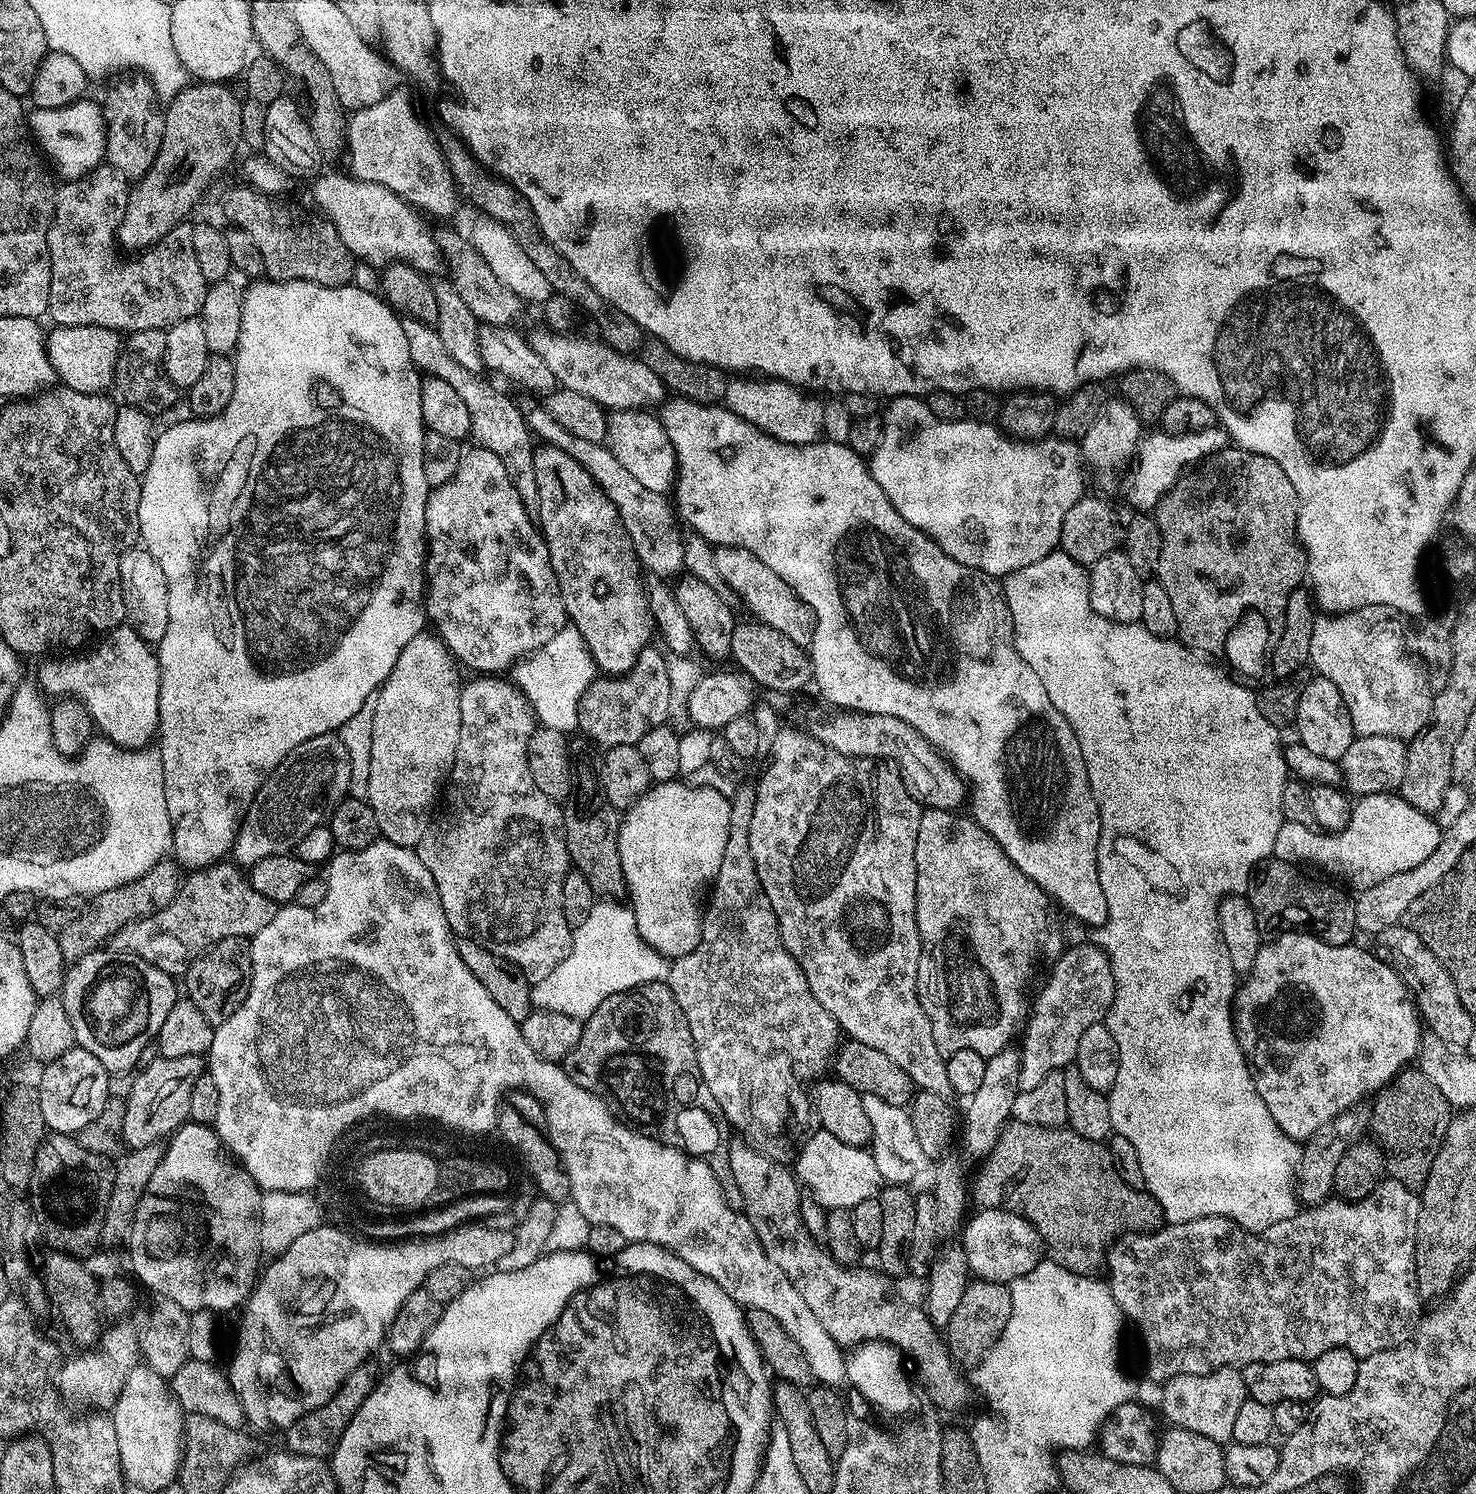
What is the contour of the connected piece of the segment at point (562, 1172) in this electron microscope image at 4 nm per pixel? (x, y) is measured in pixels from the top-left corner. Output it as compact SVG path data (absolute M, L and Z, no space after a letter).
M523 1090L511 1093L511 1100L512 1104L505 1103L501 1107L498 1132L504 1135L504 1140L510 1147L517 1148L524 1155L524 1160L528 1163L529 1170L532 1171L532 1180L536 1183L537 1190L540 1191L537 1193L546 1200L567 1201L571 1197L569 1179L564 1165L560 1163L560 1155L556 1153L556 1148L549 1140L547 1131L542 1127L543 1106L536 1101L536 1097L529 1096Z

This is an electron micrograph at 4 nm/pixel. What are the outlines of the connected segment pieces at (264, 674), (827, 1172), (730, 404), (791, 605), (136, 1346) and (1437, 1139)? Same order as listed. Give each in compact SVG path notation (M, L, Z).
M260 278L242 295L242 334L238 336L238 346L234 353L234 394L230 402L218 413L217 416L207 418L191 418L180 423L169 423L169 428L164 433L159 433L154 442L154 454L150 458L150 466L142 473L140 485L140 505L138 506L137 522L140 523L139 539L148 553L162 566L162 574L168 579L168 609L170 622L166 626L166 634L160 639L155 649L156 657L160 660L160 693L158 694L160 706L160 726L158 729L158 751L162 762L162 774L166 786L166 810L170 814L172 823L172 852L181 869L199 870L209 868L212 864L223 861L232 851L232 844L236 840L236 830L244 813L248 811L249 804L256 796L256 791L264 784L264 777L273 772L295 748L302 746L310 738L318 738L318 734L336 732L350 718L359 712L365 711L364 704L377 695L381 684L387 680L388 675L394 670L398 662L398 654L417 634L425 631L426 609L424 598L426 595L426 502L430 487L426 478L424 462L424 436L426 429L422 418L422 390L420 381L422 372L411 360L409 343L402 330L402 319L394 311L391 304L385 302L379 295L367 292L364 288L356 288L355 283L341 284L338 288L329 288L322 284L315 284L309 280L282 280L275 281L271 278Z
M816 1130L816 1133L805 1142L804 1149L796 1160L794 1175L807 1191L808 1188L812 1191L813 1198L824 1207L824 1210L851 1210L858 1206L858 1202L873 1199L882 1188L878 1166L874 1166L874 1158L867 1147L846 1146L846 1142L838 1142L834 1134L823 1130Z
M731 379L724 397L725 407L784 444L805 447L821 439L823 403L817 397L806 398L803 391L784 381L752 380L755 379Z
M727 546L717 547L715 555L721 585L729 593L732 591L752 611L751 615L755 619L766 626L774 626L774 630L786 634L786 638L790 638L790 642L794 642L799 648L807 649L811 645L816 629L816 617L796 597L796 591L786 582L782 582L782 578L778 578L778 574L774 574L774 570L770 570L770 566L762 562L762 558L745 548Z
M130 1320L117 1321L102 1336L98 1347L82 1352L53 1369L52 1381L56 1391L66 1400L83 1400L86 1405L98 1410L110 1410L124 1388L127 1378L141 1363L141 1333Z
M1416 1066L1405 1068L1372 1102L1370 1132L1384 1153L1385 1173L1391 1179L1402 1182L1402 1186L1420 1190L1452 1121L1452 1105L1442 1098L1438 1086L1434 1086L1434 1082L1430 1082L1430 1078L1426 1078L1426 1074L1422 1074Z

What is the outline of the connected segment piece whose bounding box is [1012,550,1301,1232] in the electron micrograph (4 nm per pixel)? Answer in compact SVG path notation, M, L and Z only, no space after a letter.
M1057 550L1050 553L1046 558L1042 558L1042 563L1044 564L1044 568L1036 568L1032 564L1024 568L1027 570L1028 576L1020 576L1020 584L1012 584L1012 602L1016 604L1016 608L1020 608L1020 632L1026 632L1026 634L1024 634L1024 640L1022 640L1022 643L1019 643L1019 648L1026 652L1026 656L1036 656L1036 669L1034 669L1034 674L1044 672L1042 680L1050 680L1052 686L1062 686L1066 680L1086 680L1086 694L1050 694L1050 702L1054 702L1054 706L1058 706L1058 710L1062 710L1066 722L1070 722L1070 726L1078 738L1078 746L1082 746L1082 758L1086 758L1086 774L1090 778L1090 786L1094 790L1094 798L1098 802L1098 810L1100 811L1098 882L1102 886L1102 894L1106 894L1108 921L1102 925L1102 930L1095 933L1095 936L1097 936L1094 937L1094 940L1099 947L1103 948L1104 953L1108 956L1108 961L1112 963L1114 990L1116 991L1116 997L1112 1005L1108 1007L1108 1014L1106 1017L1106 1023L1110 1030L1110 1034L1114 1034L1114 1042L1118 1046L1118 1078L1114 1078L1114 1086L1111 1092L1107 1093L1112 1131L1115 1135L1126 1138L1126 1142L1130 1142L1130 1146L1134 1146L1134 1150L1138 1154L1138 1162L1142 1162L1144 1188L1160 1204L1160 1208L1164 1212L1164 1219L1167 1223L1181 1224L1182 1222L1190 1222L1191 1220L1206 1218L1207 1216L1221 1216L1227 1220L1233 1220L1234 1223L1238 1226L1242 1226L1248 1232L1264 1232L1270 1226L1274 1226L1278 1222L1289 1220L1292 1216L1296 1215L1298 1211L1296 1169L1297 1161L1300 1159L1301 1149L1298 1147L1297 1141L1290 1140L1286 1134L1282 1134L1278 1122L1274 1122L1274 1118L1270 1118L1270 1110L1266 1106L1266 1102L1262 1102L1262 1098L1258 1094L1256 1083L1252 1077L1252 1070L1248 1067L1248 1062L1244 1059L1244 1055L1240 1049L1240 1043L1236 1037L1236 1028L1232 1025L1232 1002L1238 987L1238 973L1232 968L1228 952L1224 949L1224 943L1220 937L1220 918L1218 913L1220 911L1220 902L1225 896L1247 893L1254 879L1254 873L1272 856L1274 838L1277 837L1278 828L1282 821L1280 815L1282 790L1290 779L1290 771L1285 762L1285 753L1282 751L1282 745L1280 746L1280 736L1282 736L1282 732L1281 729L1274 727L1270 722L1266 722L1266 718L1262 718L1262 710L1258 710L1258 702L1256 701L1257 693L1255 691L1251 692L1246 685L1239 684L1239 682L1244 682L1233 678L1223 667L1220 667L1221 669L1215 668L1212 662L1201 658L1197 653L1193 652L1192 649L1184 647L1179 639L1173 638L1170 640L1162 640L1154 634L1150 634L1150 630L1146 630L1143 624L1139 622L1135 624L1119 624L1113 620L1108 620L1105 616L1098 616L1092 608L1092 598L1088 588L1090 585L1090 576L1086 571L1085 565L1074 562L1074 558L1070 558L1062 550Z

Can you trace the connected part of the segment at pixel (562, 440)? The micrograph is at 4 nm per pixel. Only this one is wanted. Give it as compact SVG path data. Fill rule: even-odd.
M543 406L530 410L528 408L525 417L528 429L537 441L553 448L561 448L570 458L574 458L574 462L582 465L586 474L590 474L590 478L596 483L596 487L600 488L606 494L606 498L614 504L622 518L624 528L628 531L628 537L632 540L636 557L640 559L641 565L656 576L679 577L686 568L686 544L684 540L680 541L680 532L675 528L676 524L678 525L678 516L673 511L669 497L654 490L646 490L646 486L642 486L642 482L638 482L638 478L634 478L630 470L622 467L622 462L618 462L611 447L586 442L586 438L578 438L570 434L570 430L558 426L558 422L554 422L547 408Z

